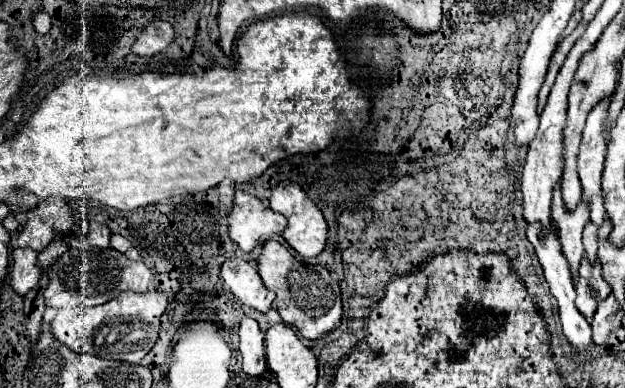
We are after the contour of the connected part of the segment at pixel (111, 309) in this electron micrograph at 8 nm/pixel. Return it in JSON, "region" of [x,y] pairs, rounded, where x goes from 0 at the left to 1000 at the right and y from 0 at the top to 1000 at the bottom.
{"region":[[[197,750],[190,765],[155,791],[91,796],[91,812],[78,827],[82,858],[107,894],[126,910],[146,910],[165,925],[187,925],[203,936],[222,936],[248,889],[254,858],[254,822],[267,791],[267,760],[258,750]]]}

